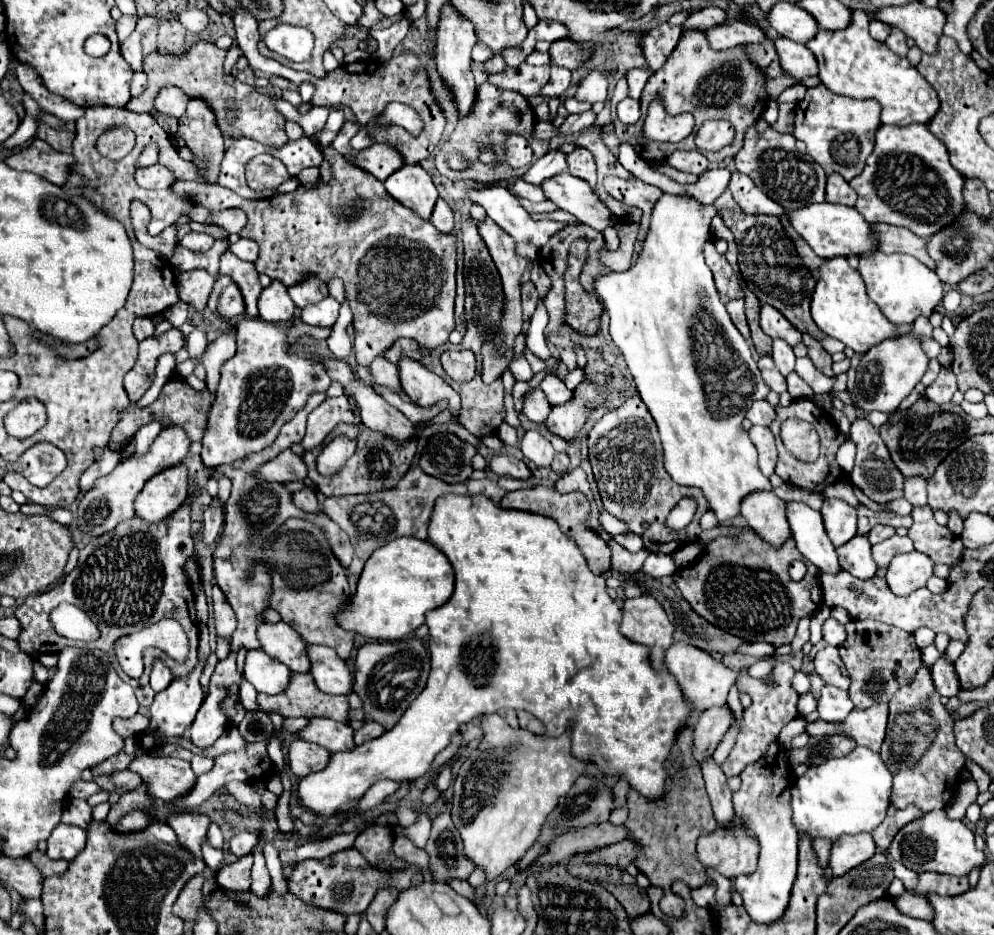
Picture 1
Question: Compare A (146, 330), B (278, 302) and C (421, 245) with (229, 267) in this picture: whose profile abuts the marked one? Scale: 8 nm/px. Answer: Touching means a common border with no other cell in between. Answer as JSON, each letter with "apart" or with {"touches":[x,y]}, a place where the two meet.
{"A":"apart","B":{"touches":[257,302]},"C":{"touches":[255,269]}}

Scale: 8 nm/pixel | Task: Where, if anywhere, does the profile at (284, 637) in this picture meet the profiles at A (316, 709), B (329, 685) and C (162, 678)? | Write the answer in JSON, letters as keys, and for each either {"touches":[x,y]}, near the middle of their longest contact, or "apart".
{"A":{"touches":[300,672]},"B":{"touches":[309,658]},"C":"apart"}

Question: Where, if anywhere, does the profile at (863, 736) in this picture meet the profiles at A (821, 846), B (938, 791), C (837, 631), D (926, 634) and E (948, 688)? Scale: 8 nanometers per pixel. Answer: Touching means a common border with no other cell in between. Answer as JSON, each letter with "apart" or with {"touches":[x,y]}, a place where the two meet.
{"A":"apart","B":{"touches":[886,727]},"C":"apart","D":"apart","E":"apart"}

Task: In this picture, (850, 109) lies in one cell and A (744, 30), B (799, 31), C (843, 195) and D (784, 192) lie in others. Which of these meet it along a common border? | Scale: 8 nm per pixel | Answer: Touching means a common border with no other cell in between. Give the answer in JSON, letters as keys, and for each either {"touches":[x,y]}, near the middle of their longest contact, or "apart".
{"A":"apart","B":"apart","C":{"touches":[841,175]},"D":{"touches":[815,161]}}

